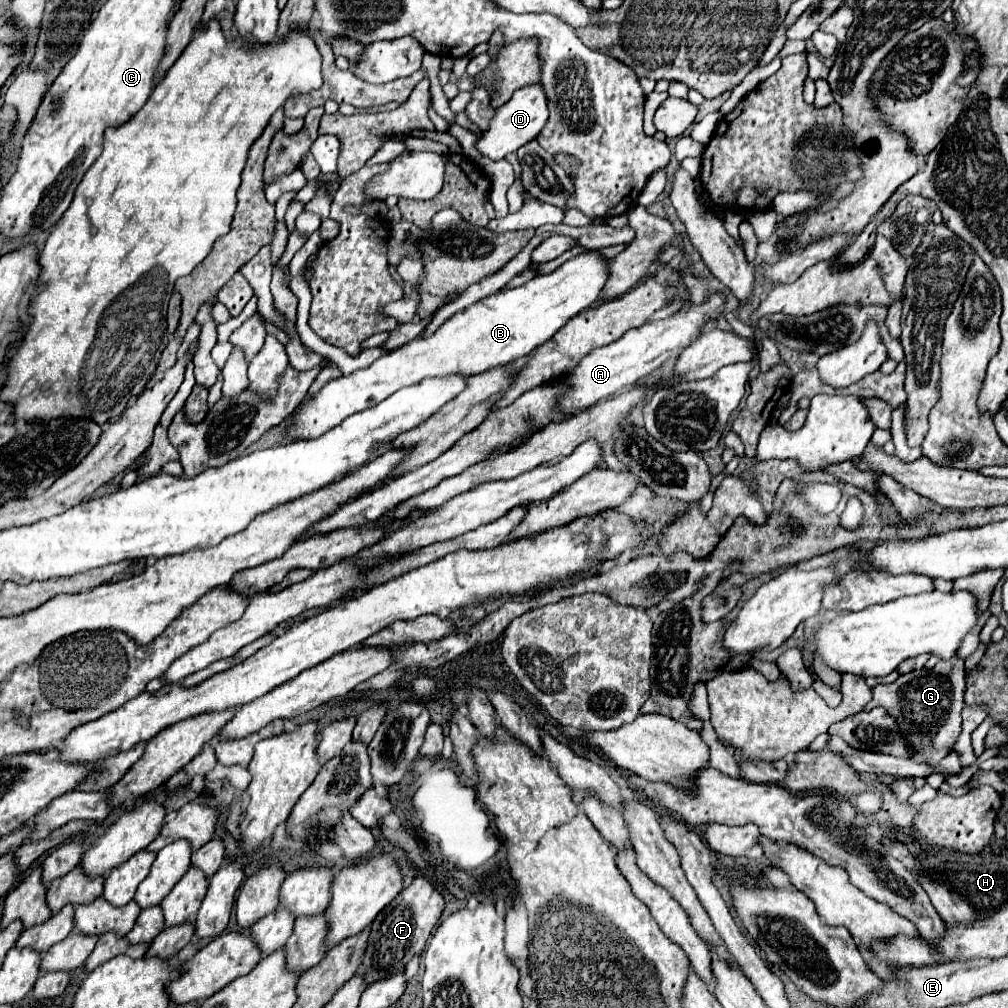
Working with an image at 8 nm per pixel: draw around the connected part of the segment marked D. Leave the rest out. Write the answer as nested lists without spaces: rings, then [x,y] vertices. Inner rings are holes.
[[[533,83],[533,85],[527,85],[519,91],[515,91],[515,95],[501,109],[497,109],[493,123],[489,125],[487,131],[483,131],[481,139],[477,141],[479,153],[497,161],[497,159],[505,159],[509,153],[515,153],[519,147],[533,141],[549,119],[547,103],[549,103],[549,99],[547,99],[541,83]]]

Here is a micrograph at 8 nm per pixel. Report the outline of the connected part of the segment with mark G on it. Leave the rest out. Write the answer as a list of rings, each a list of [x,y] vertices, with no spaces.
[[[961,659],[939,661],[933,669],[919,669],[901,675],[891,685],[875,685],[871,689],[873,699],[863,707],[865,711],[873,707],[883,707],[891,717],[897,719],[903,739],[911,749],[911,761],[915,763],[939,763],[949,755],[953,743],[961,733],[961,709],[965,691],[965,669]]]

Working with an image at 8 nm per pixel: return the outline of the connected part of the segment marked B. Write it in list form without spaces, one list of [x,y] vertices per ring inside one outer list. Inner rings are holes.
[[[587,251],[571,257],[553,273],[535,275],[535,279],[515,289],[503,289],[493,293],[461,313],[455,313],[445,321],[431,337],[417,337],[403,347],[383,355],[371,367],[355,371],[347,377],[331,379],[319,393],[301,405],[289,425],[289,439],[311,439],[323,435],[331,427],[339,425],[349,415],[369,409],[387,399],[405,385],[419,383],[425,377],[447,375],[461,371],[463,375],[477,375],[497,365],[521,359],[533,349],[549,341],[569,319],[581,311],[591,309],[609,279],[609,263],[601,251]]]

